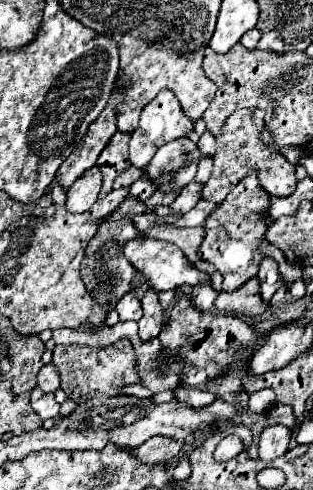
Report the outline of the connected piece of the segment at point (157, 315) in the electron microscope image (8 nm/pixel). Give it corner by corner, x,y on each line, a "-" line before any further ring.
147,290
143,300
143,318
139,320
139,336
143,342
157,338
163,328
163,312
159,304
159,294
155,290

